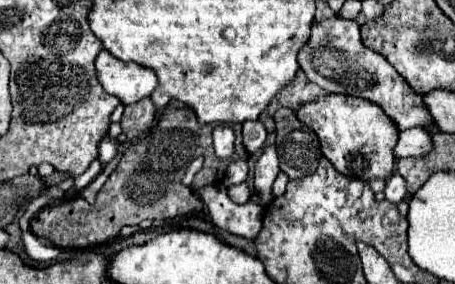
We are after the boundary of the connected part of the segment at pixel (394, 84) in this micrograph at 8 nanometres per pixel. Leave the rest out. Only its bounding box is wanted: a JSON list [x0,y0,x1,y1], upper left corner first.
[299,18,435,130]

